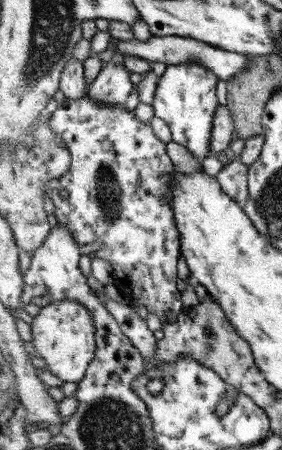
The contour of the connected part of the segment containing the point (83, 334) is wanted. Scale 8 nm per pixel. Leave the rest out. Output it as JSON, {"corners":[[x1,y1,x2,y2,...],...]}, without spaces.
{"corners":[[76,300,52,302,41,309,33,319,30,349,42,357,47,369,64,382,80,383,86,376,91,361,95,360,97,350,96,317,88,306]]}

